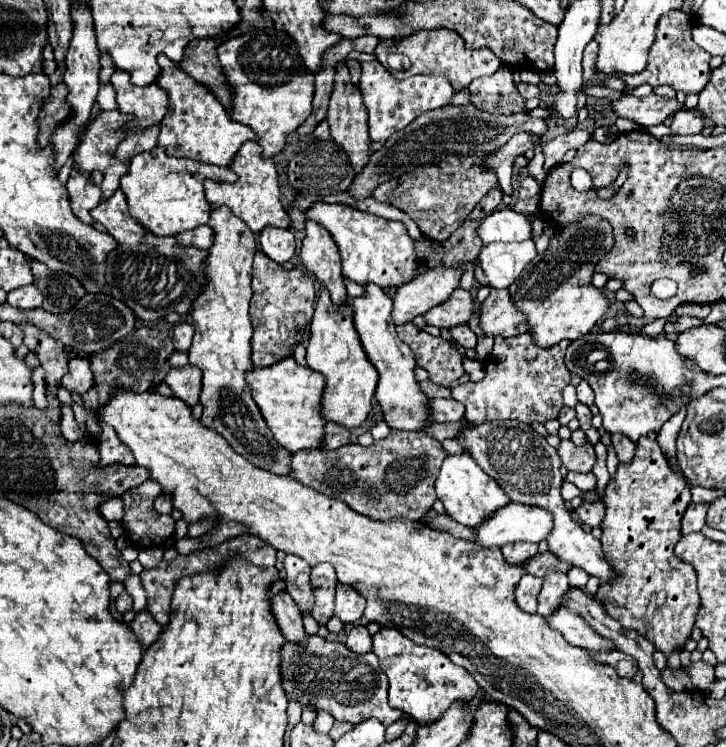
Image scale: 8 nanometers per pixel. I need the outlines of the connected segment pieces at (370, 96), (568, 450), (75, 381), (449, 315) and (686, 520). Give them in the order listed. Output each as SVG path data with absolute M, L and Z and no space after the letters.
M378 60L362 62L362 78L360 78L360 90L364 96L364 104L368 110L368 126L370 126L370 138L372 140L388 140L392 134L404 130L414 118L422 116L424 112L442 108L450 104L456 90L446 82L442 76L434 74L416 74L404 80L396 80L386 68L380 66Z
M562 440L558 446L558 456L562 458L562 464L568 470L582 472L582 474L592 472L594 464L596 464L596 452L594 452L592 444L576 446L572 440Z
M72 358L68 374L62 378L62 386L72 394L84 394L84 390L92 388L92 382L94 380L88 358Z
M456 288L454 294L446 302L430 308L424 314L424 320L426 324L438 326L438 328L452 328L458 324L466 324L472 310L474 310L474 304L472 304L470 292Z
M690 504L684 512L682 518L682 534L692 534L692 532L700 532L702 526L706 524L706 510L708 504Z

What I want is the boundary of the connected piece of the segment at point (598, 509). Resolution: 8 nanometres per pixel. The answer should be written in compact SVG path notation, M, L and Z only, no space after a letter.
M582 502L582 506L576 508L578 518L580 518L584 524L588 524L590 528L600 526L600 522L602 522L602 518L604 518L604 512L606 512L606 508L604 508L602 502Z

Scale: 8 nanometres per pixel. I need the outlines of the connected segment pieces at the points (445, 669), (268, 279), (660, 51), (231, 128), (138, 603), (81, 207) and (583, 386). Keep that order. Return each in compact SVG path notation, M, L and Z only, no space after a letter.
M382 628L372 638L372 652L378 656L380 668L390 682L390 706L406 712L418 724L436 722L454 700L474 698L474 690L480 688L474 678L464 668L452 664L444 652L428 646L418 646L402 636L396 628Z
M262 250L254 256L252 268L252 302L250 302L250 318L254 326L252 336L252 364L254 366L270 366L280 358L290 356L290 346L298 340L306 340L306 326L314 314L314 282L302 270L284 270L280 264L270 260Z
M682 10L676 12L668 12L666 16L660 18L660 28L656 28L656 40L650 48L650 56L648 56L648 66L644 72L640 74L622 74L622 80L626 84L626 90L634 90L640 84L650 84L652 88L668 84L672 86L676 92L684 92L684 94L698 94L710 78L710 54L706 54L694 40L692 40L692 16L684 14Z
M164 54L158 56L158 64L160 74L156 78L156 84L166 90L170 102L166 118L160 122L158 146L164 148L168 156L194 158L216 166L228 166L244 142L256 140L256 134L250 130L250 126L230 120L224 106L214 98L214 94L206 90L206 86L194 82L186 72L178 68L178 64L174 64Z
M130 574L124 582L126 586L126 592L132 596L134 600L134 614L140 614L144 608L146 608L146 594L144 594L144 588L140 584L140 576L136 574Z
M72 170L70 180L66 182L68 188L68 196L70 196L70 208L74 212L74 216L86 224L94 224L94 218L90 216L90 208L94 208L100 198L102 198L102 190L96 184L88 182L90 174L86 172L78 172Z
M584 380L576 386L576 390L578 390L578 400L582 404L586 404L586 406L592 406L594 404L594 392L592 392L592 388Z

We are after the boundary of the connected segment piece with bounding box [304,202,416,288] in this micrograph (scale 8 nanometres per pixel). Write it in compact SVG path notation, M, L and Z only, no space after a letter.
M314 202L304 216L316 224L322 224L332 240L338 246L342 258L342 274L358 284L378 284L382 288L406 284L416 274L416 260L414 260L414 246L410 246L410 236L404 224L374 216L370 212L362 212L348 204L326 204Z

